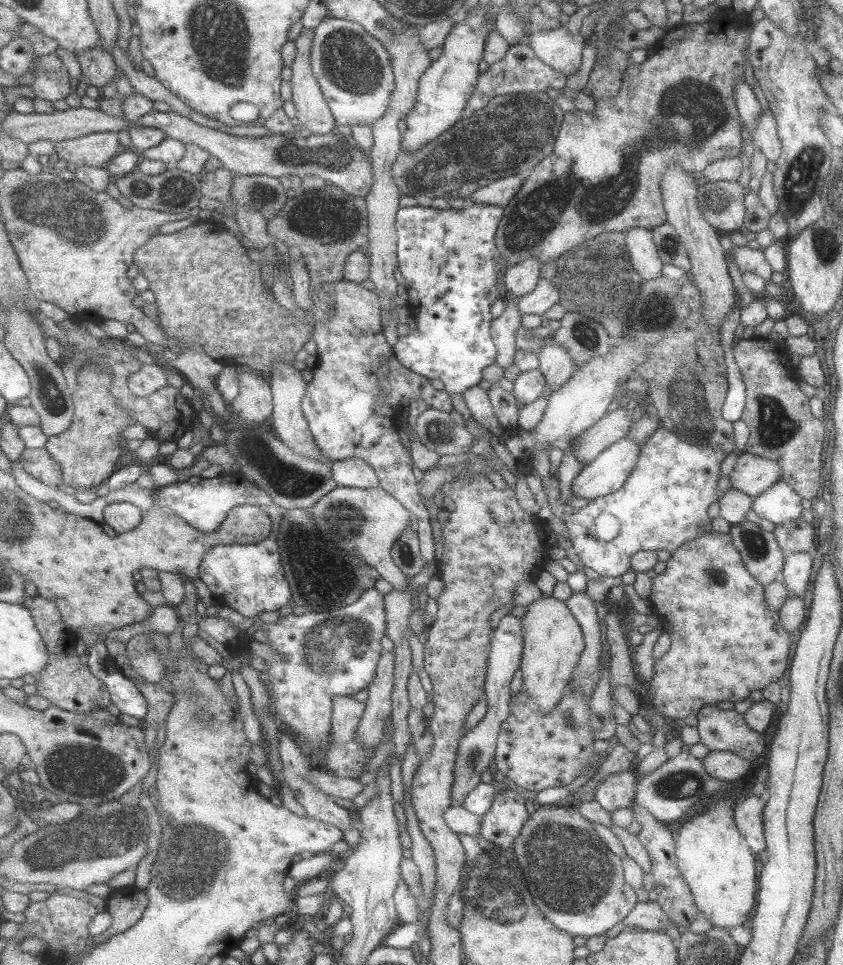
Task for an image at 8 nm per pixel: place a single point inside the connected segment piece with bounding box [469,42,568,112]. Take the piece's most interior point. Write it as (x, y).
(522, 71)

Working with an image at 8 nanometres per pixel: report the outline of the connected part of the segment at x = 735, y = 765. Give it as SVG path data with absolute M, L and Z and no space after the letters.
M712 750L702 759L702 762L710 776L728 781L742 778L754 766L754 762L728 750Z

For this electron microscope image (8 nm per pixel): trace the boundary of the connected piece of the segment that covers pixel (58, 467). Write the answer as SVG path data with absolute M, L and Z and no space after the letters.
M27 448L20 463L30 475L58 489L65 482L65 472L61 462L47 448Z

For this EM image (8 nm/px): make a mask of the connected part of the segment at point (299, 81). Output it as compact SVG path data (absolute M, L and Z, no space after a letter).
M306 29L296 40L297 57L293 64L295 75L292 80L294 100L299 106L299 119L303 126L307 126L316 135L327 135L332 132L337 132L340 125L335 117L335 112L331 107L330 101L327 99L323 86L316 76L315 69L313 68L313 51L315 50L317 33L314 29Z

